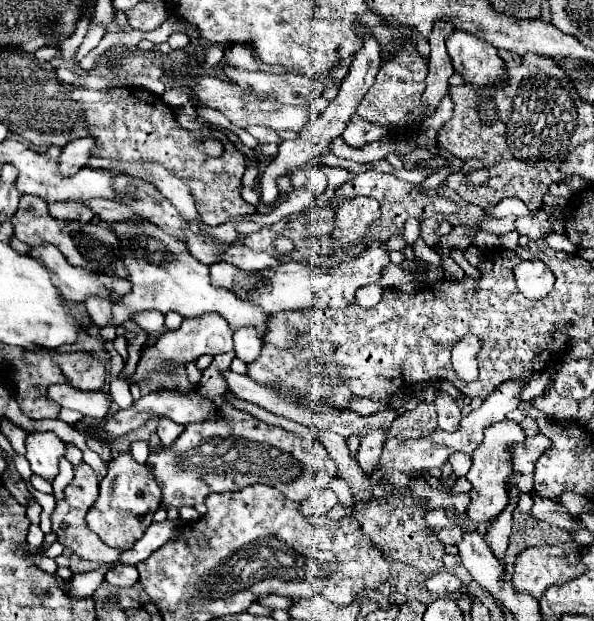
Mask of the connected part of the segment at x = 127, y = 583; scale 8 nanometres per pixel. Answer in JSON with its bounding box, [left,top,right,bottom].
[105,565,139,587]

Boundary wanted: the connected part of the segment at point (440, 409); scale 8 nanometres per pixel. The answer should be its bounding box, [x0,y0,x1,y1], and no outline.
[435,395,461,431]

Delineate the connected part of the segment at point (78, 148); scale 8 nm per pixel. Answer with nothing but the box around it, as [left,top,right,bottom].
[59,137,95,177]

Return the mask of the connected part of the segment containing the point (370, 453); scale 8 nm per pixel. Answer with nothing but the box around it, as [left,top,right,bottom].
[357,431,387,475]

